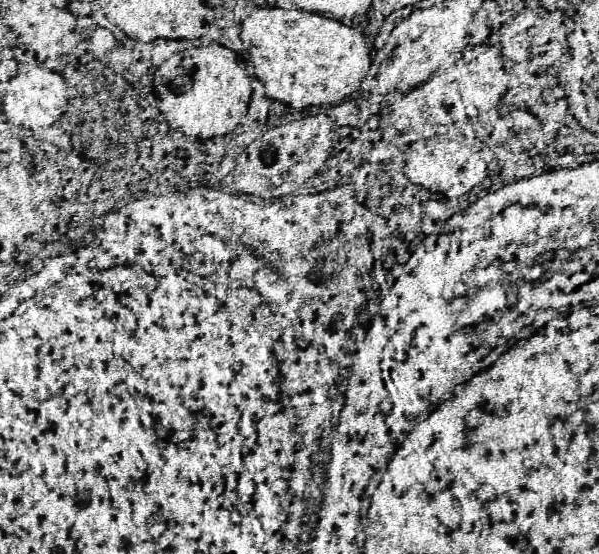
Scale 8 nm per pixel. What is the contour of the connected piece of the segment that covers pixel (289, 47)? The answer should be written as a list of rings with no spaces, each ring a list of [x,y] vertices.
[[[255,5],[245,17],[243,39],[249,47],[249,59],[255,67],[255,77],[263,85],[263,93],[271,101],[279,101],[289,107],[307,107],[307,105],[323,105],[335,103],[337,99],[349,95],[369,71],[369,49],[365,47],[363,35],[343,25],[341,21],[313,9],[299,7],[281,7],[281,5]]]

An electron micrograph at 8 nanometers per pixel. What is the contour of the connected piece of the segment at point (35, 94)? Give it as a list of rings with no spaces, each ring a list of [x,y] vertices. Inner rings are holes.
[[[19,63],[17,71],[3,87],[3,111],[9,117],[9,121],[19,127],[25,129],[49,127],[57,123],[57,119],[63,115],[65,109],[67,109],[67,97],[65,97],[65,85],[61,77],[43,67]]]

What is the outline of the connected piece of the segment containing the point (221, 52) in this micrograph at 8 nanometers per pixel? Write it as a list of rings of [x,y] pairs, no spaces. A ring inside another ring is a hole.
[[[221,43],[197,45],[173,53],[157,67],[153,87],[161,117],[189,137],[213,137],[235,129],[245,121],[253,95],[251,79],[239,55]]]

